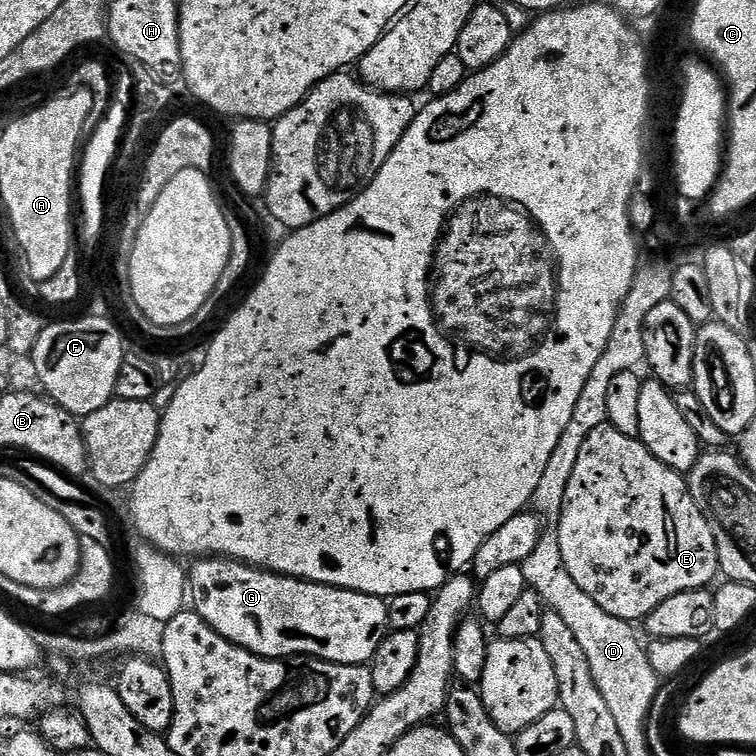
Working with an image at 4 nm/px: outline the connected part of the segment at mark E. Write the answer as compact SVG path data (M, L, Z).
M611 426L594 430L594 434L590 434L590 438L586 438L586 443L582 445L582 450L578 454L578 463L574 466L574 475L570 478L570 486L566 486L566 498L555 534L562 546L562 560L566 562L566 568L570 570L574 582L578 582L578 586L582 586L582 590L590 594L590 598L594 598L594 602L598 602L598 606L602 606L606 614L629 622L647 621L654 606L662 606L662 602L666 602L666 598L674 598L674 594L682 594L686 590L695 588L708 588L711 580L720 572L715 527L706 515L705 509L698 503L697 497L690 491L687 479L670 466L658 462L658 458L650 454L648 447L639 438L622 434Z

